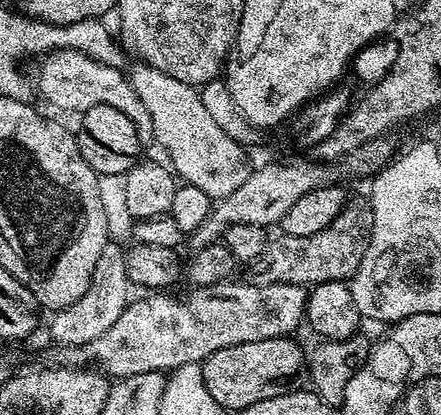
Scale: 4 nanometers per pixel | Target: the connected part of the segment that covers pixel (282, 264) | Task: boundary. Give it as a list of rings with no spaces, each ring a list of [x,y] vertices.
[[[347,200],[346,206],[328,223],[324,231],[316,231],[316,235],[278,238],[267,244],[258,260],[253,262],[253,280],[259,285],[300,285],[313,287],[329,281],[349,282],[356,275],[368,247],[372,231],[372,207],[369,200]]]

